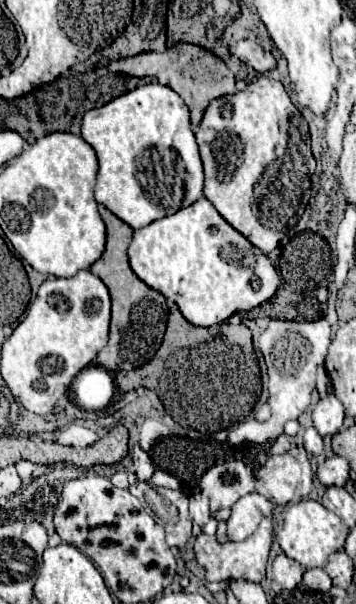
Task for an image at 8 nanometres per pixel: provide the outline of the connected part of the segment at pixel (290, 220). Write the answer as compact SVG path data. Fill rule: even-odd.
M258 77L244 91L234 95L224 95L214 99L196 129L196 141L200 145L200 157L204 163L204 195L216 211L234 227L252 241L264 253L270 253L278 247L280 239L290 231L294 223L300 221L308 199L310 199L310 177L314 173L316 161L310 151L310 143L296 129L296 123L302 121L300 111L290 101L284 85L272 77Z

